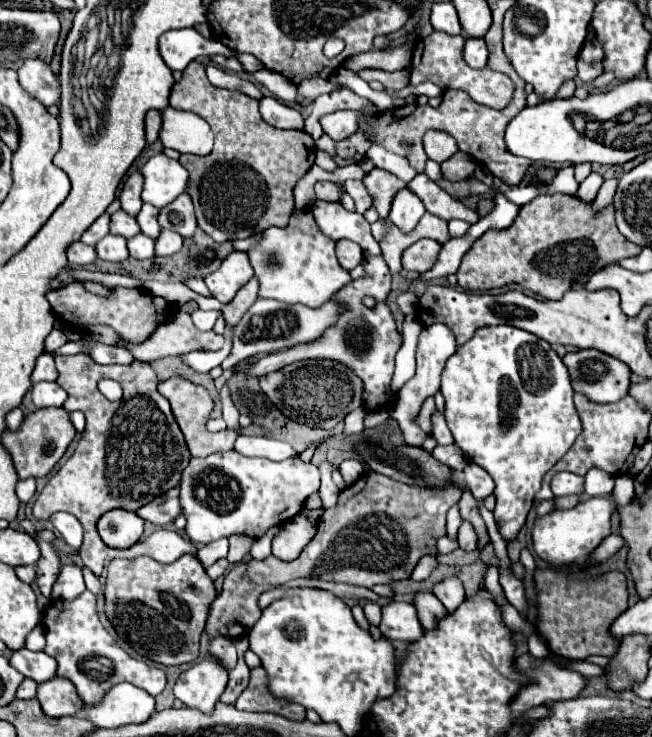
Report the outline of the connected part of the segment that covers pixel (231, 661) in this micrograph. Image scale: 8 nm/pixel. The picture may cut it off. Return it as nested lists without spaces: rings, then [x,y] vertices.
[[[226,637],[212,639],[208,655],[212,659],[216,659],[226,671],[232,671],[236,665],[236,647],[234,647],[232,639],[226,639]]]

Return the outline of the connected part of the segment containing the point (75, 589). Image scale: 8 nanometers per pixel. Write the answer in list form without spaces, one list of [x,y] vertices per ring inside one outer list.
[[[64,565],[52,585],[50,599],[76,599],[86,591],[84,579],[82,579],[82,569],[76,565]]]

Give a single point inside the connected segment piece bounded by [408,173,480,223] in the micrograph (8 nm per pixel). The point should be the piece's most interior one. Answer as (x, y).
(438, 202)

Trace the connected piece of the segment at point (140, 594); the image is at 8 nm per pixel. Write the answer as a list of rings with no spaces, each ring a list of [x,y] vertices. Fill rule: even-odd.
[[[182,555],[174,563],[158,563],[152,557],[136,557],[132,561],[128,559],[114,559],[108,565],[108,577],[106,577],[106,591],[104,591],[106,603],[104,613],[116,633],[144,659],[150,659],[154,663],[162,665],[182,665],[190,663],[198,657],[198,643],[200,635],[204,631],[204,623],[208,617],[208,607],[216,597],[216,589],[212,579],[208,577],[206,569],[194,555]]]

